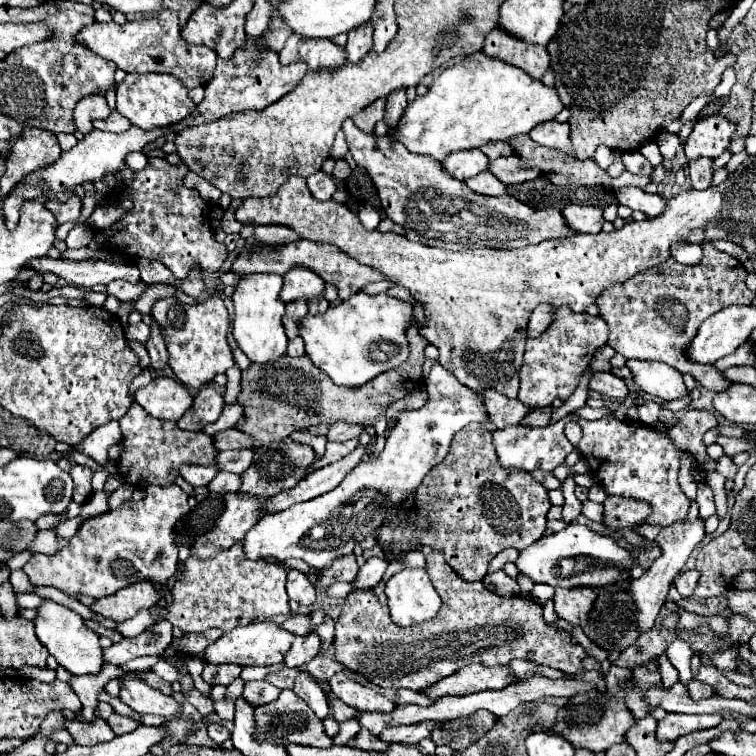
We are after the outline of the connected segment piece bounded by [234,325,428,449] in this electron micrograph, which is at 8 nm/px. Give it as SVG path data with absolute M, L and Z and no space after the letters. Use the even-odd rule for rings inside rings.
M412 325L408 331L410 355L402 367L392 369L388 373L380 373L366 385L360 387L338 387L332 385L330 379L312 365L308 355L304 357L284 357L276 363L266 363L260 367L258 363L250 365L242 371L242 391L238 395L238 403L244 405L244 415L238 419L238 431L246 433L254 441L254 449L268 447L270 443L284 441L290 437L292 431L304 429L310 425L320 423L360 423L360 425L374 425L378 415L386 411L394 401L402 399L404 395L416 391L420 387L422 377L422 363L424 363L424 347L428 345L420 335L418 327Z

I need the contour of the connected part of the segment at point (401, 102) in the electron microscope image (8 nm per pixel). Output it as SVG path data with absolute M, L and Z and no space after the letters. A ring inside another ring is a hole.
M400 89L400 91L392 91L388 97L388 103L386 103L386 125L388 129L390 127L396 127L396 119L400 119L400 115L404 113L404 107L408 105L408 99L406 99L406 91Z

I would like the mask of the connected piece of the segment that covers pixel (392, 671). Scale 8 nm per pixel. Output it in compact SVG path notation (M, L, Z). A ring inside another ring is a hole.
M442 551L426 555L426 571L442 597L442 607L436 619L408 627L394 625L386 605L380 605L374 591L356 591L346 597L334 627L334 657L338 663L378 687L404 687L412 691L424 691L470 663L496 667L508 665L512 659L526 659L564 673L584 671L582 661L586 653L570 651L570 635L546 625L542 619L542 607L536 601L518 595L508 599L498 597L486 591L482 581L466 583L460 577L450 579L450 565L444 561Z

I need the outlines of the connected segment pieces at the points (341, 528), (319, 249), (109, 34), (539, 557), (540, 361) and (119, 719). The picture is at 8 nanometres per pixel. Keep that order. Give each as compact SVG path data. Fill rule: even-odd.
M434 363L426 379L426 391L426 405L416 411L400 413L396 427L386 437L384 451L376 459L354 467L336 489L318 495L308 503L292 505L276 515L264 515L242 539L244 557L252 561L284 561L296 557L306 561L312 569L320 569L328 567L336 555L350 555L356 543L384 523L386 509L408 499L428 471L442 463L452 437L460 429L472 421L488 421L482 393L464 387L440 363Z
M296 241L296 243L290 243L290 245L284 245L284 247L278 247L278 249L272 249L272 247L248 247L244 249L244 253L234 261L232 265L232 271L234 273L240 273L240 275L248 275L248 273L268 273L268 271L274 271L274 273L280 273L284 275L284 271L290 271L292 267L308 267L312 269L314 273L318 273L324 281L332 283L336 289L338 289L338 297L340 299L348 299L352 293L356 291L362 291L368 283L374 283L374 281L384 281L386 275L382 275L380 271L368 267L368 265L362 265L358 261L354 261L352 257L344 255L340 249L332 247L332 245L324 245L324 243L314 243L314 241Z
M162 9L150 17L128 21L124 25L90 23L78 31L76 43L88 47L92 53L116 63L126 73L170 73L186 83L188 89L206 85L216 69L216 53L204 45L190 45L180 35L178 15L172 9Z
M568 525L566 529L552 533L552 535L544 535L540 537L536 543L532 543L530 547L522 549L518 559L514 561L516 569L520 575L532 579L534 583L546 583L552 587L582 587L582 585L612 585L616 581L616 577L620 575L620 571L624 569L632 569L634 567L634 559L630 557L630 553L622 547L616 545L616 541L612 537L602 537L594 531L590 531L584 525ZM562 559L584 559L586 567L570 573L570 575L562 575L560 573L560 561Z
M556 307L552 327L536 339L526 339L526 353L520 369L518 399L530 409L548 407L554 399L566 401L574 393L596 349L606 345L606 339L608 339L606 323L600 317L574 313L568 307Z
M112 713L112 715L108 717L108 725L112 727L112 731L114 731L116 735L130 733L130 731L134 731L134 729L138 727L138 723L136 723L134 719L130 719L130 717L122 717L122 715L118 715L118 713Z

